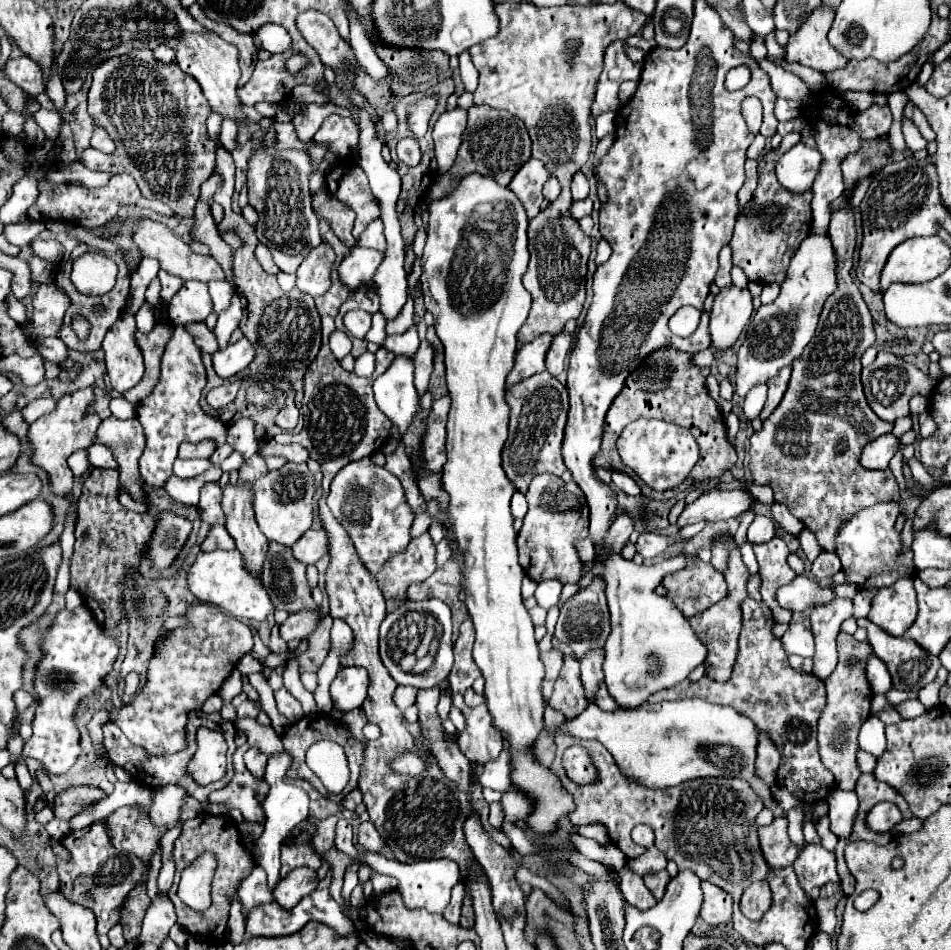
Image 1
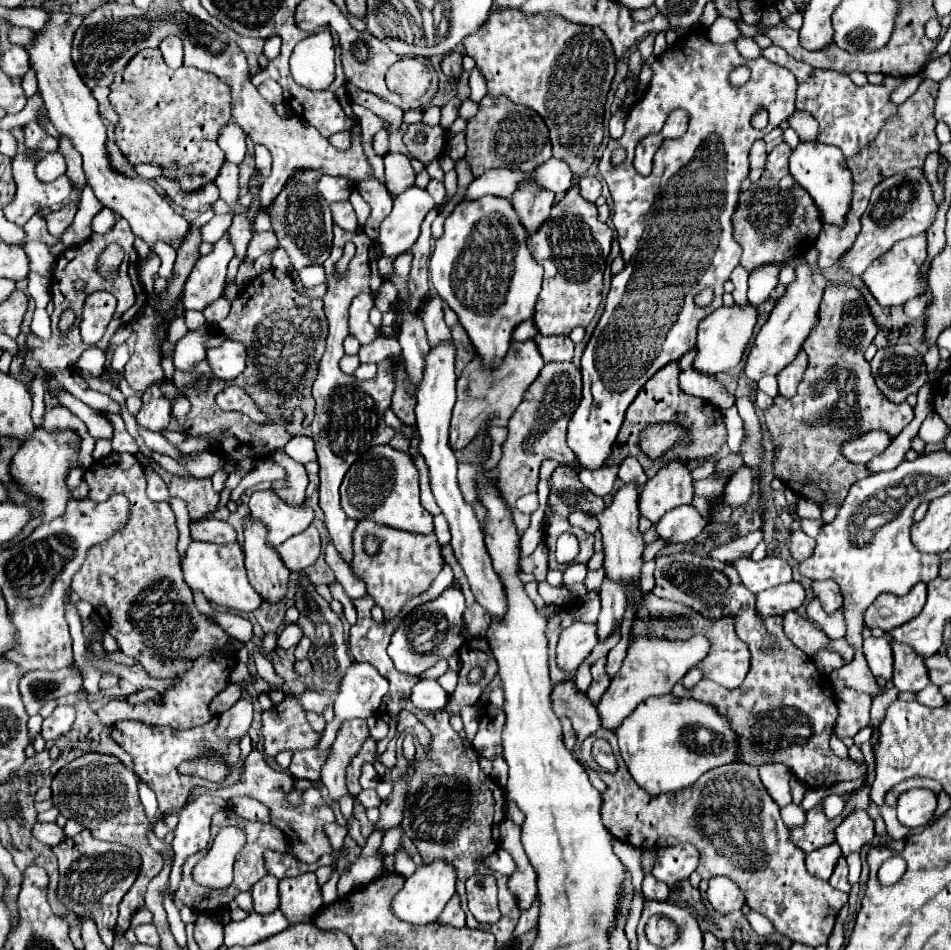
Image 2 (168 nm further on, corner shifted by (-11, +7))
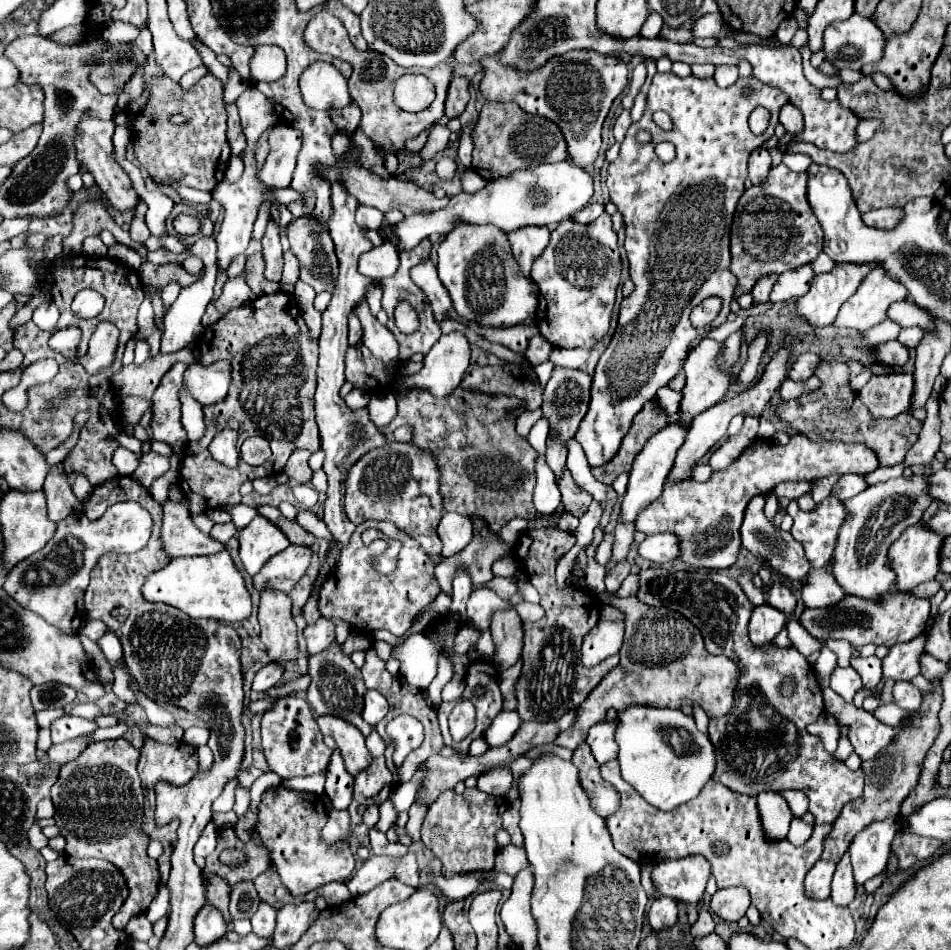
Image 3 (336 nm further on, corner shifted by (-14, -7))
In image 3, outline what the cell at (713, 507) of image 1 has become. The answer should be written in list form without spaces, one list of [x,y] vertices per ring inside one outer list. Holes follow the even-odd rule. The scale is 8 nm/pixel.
[[[658,533],[646,537],[638,545],[638,555],[652,563],[668,563],[678,557],[678,539],[668,533]]]

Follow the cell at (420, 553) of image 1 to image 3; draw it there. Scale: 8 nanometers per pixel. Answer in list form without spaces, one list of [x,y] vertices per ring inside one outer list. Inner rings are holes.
[[[374,521],[372,525],[378,527],[384,535],[402,541],[396,569],[390,575],[380,575],[372,567],[372,559],[370,559],[372,551],[368,551],[368,547],[362,545],[362,539],[360,539],[362,531],[368,527],[358,525],[348,545],[342,547],[338,565],[334,567],[334,571],[330,571],[330,575],[326,577],[326,581],[322,583],[318,591],[318,607],[322,617],[342,619],[348,623],[350,631],[374,633],[378,629],[388,629],[392,635],[404,637],[412,625],[412,617],[422,607],[430,605],[440,593],[440,587],[434,577],[434,563],[424,553],[424,549],[414,539],[410,539],[404,531],[400,531],[394,523]]]

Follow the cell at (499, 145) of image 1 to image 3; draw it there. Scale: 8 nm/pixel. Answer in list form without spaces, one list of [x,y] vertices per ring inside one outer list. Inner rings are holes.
[[[484,103],[478,123],[472,131],[474,139],[474,159],[472,167],[478,175],[492,181],[510,175],[516,169],[532,169],[540,163],[556,163],[568,159],[566,139],[550,119],[530,115],[522,111],[516,103]]]

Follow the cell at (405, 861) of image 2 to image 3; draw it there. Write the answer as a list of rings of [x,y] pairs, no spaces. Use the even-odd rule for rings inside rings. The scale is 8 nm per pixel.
[[[406,853],[402,857],[372,855],[370,859],[366,859],[362,869],[356,871],[354,877],[346,885],[354,897],[374,889],[384,879],[400,879],[402,883],[417,888],[420,879],[419,872],[418,861],[414,853]]]

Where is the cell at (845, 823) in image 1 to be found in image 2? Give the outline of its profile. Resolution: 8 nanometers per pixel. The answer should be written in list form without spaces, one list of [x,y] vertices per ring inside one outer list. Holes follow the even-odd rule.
[[[857,809],[857,813],[849,813],[835,829],[835,841],[843,847],[843,855],[869,845],[873,835],[873,821],[863,809]]]

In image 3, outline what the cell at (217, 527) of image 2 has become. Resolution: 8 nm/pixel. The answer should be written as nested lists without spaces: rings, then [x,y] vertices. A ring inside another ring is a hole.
[[[172,487],[164,503],[164,523],[162,523],[162,547],[170,559],[190,557],[190,555],[212,555],[224,549],[222,543],[208,539],[194,523],[186,507],[182,505],[180,487]]]

